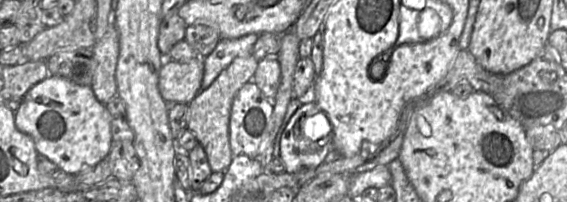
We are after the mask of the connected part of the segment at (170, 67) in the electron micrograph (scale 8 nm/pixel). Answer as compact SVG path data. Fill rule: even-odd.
M196 57L185 63L165 58L158 86L167 103L189 104L201 91L204 58Z

